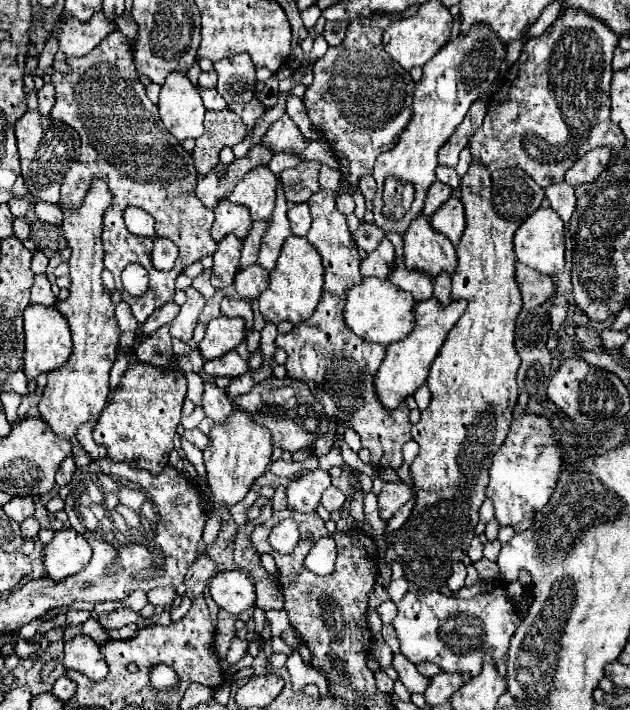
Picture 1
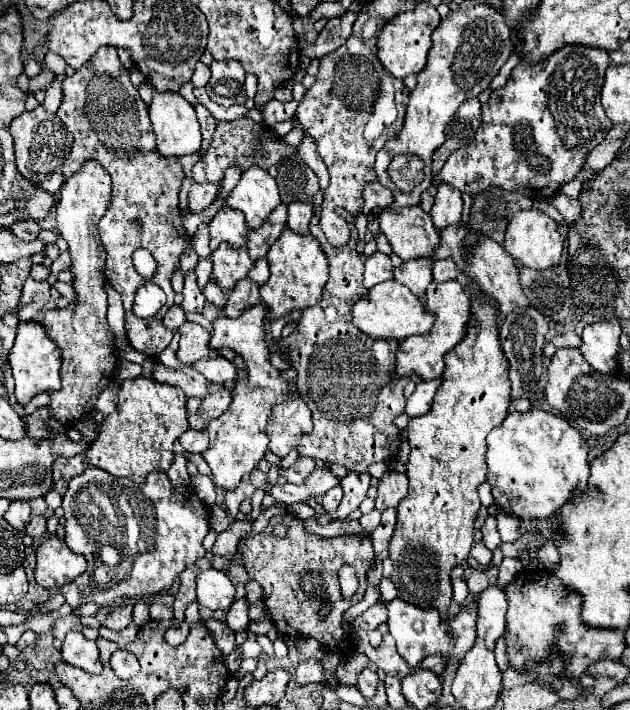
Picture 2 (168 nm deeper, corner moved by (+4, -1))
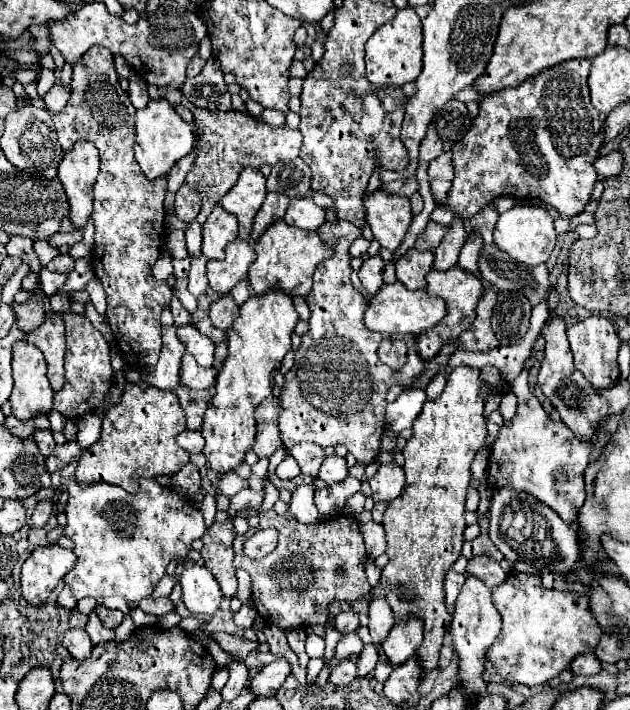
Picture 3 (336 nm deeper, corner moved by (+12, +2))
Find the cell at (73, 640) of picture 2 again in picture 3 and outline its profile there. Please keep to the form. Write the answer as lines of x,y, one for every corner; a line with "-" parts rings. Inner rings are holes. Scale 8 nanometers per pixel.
68,629
62,637
62,645
78,661
86,661
92,651
92,641
84,629

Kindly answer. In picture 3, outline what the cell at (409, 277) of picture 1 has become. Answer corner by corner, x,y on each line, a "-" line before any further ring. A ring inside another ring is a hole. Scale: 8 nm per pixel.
408,249
396,261
396,279
406,285
408,289
424,289
426,287
426,273
432,269
434,255
430,251
416,251

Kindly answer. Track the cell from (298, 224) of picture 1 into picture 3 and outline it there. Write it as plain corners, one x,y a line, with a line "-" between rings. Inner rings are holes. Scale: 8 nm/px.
298,197
296,201
290,201
284,221
288,225
294,225
306,231
316,231
326,219
324,219
324,209
314,205
310,197

